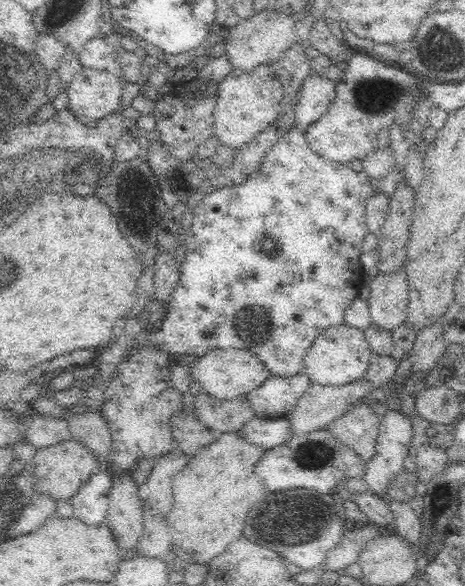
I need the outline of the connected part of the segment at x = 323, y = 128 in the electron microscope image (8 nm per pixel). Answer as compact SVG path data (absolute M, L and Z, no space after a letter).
M351 51L340 60L340 65L343 77L335 83L333 105L304 131L304 136L318 156L330 162L347 164L355 159L361 160L382 144L378 138L382 130L389 132L393 125L397 125L403 133L411 131L409 124L414 109L421 101L428 103L428 93L423 80L417 79L408 67L389 65L364 51Z

